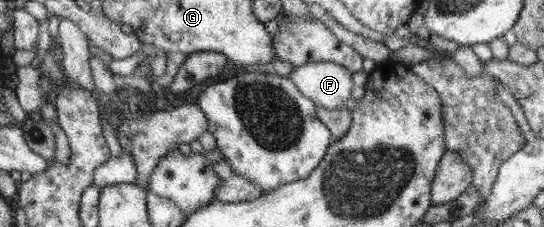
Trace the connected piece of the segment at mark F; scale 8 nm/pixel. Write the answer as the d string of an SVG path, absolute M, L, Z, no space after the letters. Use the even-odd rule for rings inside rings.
M318 62L294 66L289 77L316 106L336 109L345 106L351 98L354 89L352 74L342 65Z

